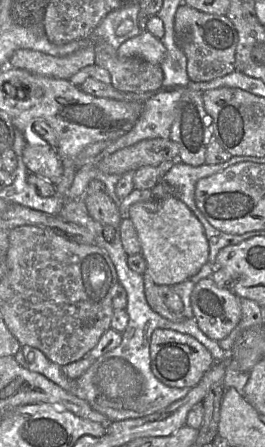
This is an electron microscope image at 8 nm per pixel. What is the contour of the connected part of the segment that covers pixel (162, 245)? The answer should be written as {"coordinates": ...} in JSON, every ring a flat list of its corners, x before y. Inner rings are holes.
{"coordinates":[[176,197,133,204,128,212,137,232,146,270,156,285,172,286,191,279,208,262,204,228,187,205]]}

